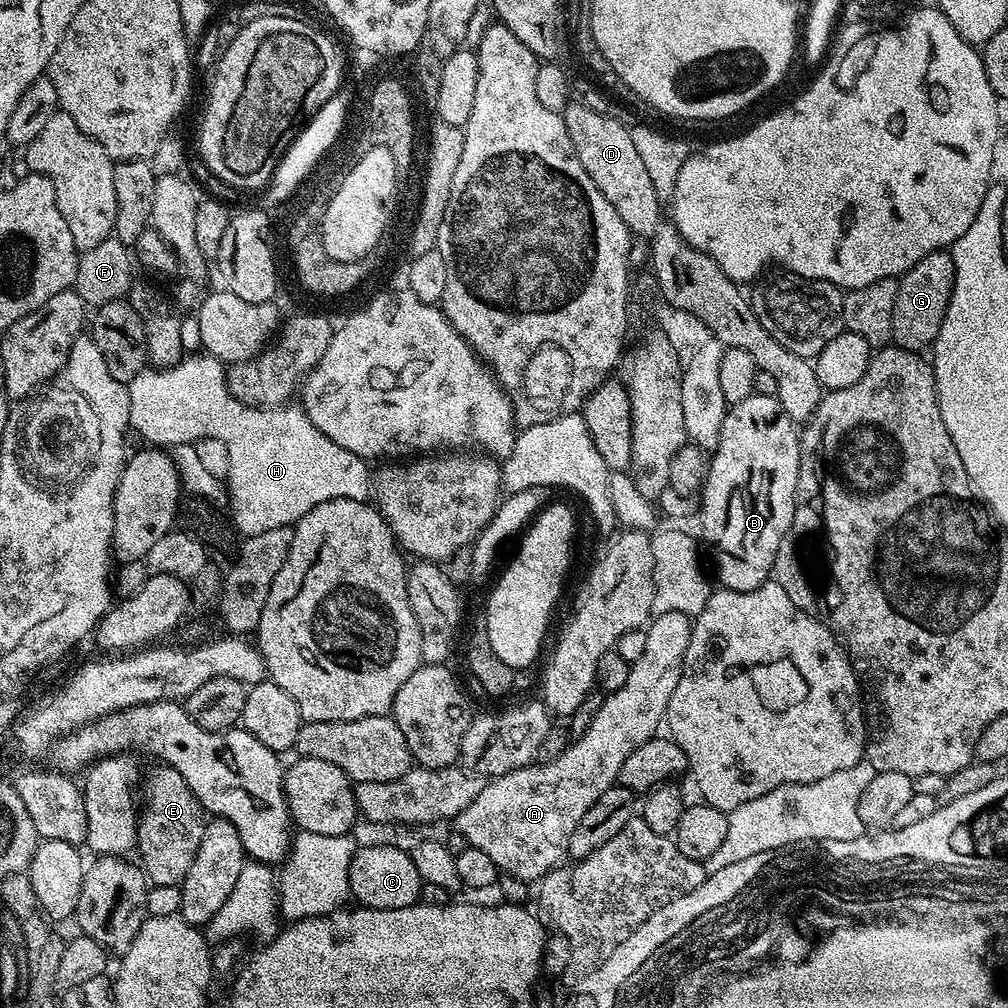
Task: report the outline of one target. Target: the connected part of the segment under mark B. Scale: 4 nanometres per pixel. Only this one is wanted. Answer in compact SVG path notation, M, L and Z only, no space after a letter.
M753 394L750 398L746 398L746 402L738 402L731 405L726 414L722 426L722 434L720 441L716 447L716 451L711 453L710 463L708 466L708 478L704 482L702 489L702 497L704 496L704 505L699 505L698 516L700 512L700 520L704 523L704 536L708 539L708 544L712 547L712 556L716 559L716 572L720 575L720 584L730 590L738 590L745 592L746 590L754 590L759 584L764 583L773 575L776 566L776 555L782 546L782 542L788 536L790 530L790 522L794 518L794 490L798 486L798 466L800 465L800 453L802 445L796 437L798 432L797 425L782 410L779 400L775 396L757 396Z

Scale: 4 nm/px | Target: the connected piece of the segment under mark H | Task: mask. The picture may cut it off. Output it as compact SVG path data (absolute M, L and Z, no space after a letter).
M199 354L200 356L185 355L176 364L171 367L152 367L149 366L143 372L138 374L138 378L134 378L127 384L128 397L130 398L130 418L128 423L131 431L136 432L152 446L168 446L164 444L192 444L195 440L204 440L209 436L212 440L224 444L223 451L229 458L229 472L226 477L228 483L228 504L232 507L232 516L230 512L230 523L237 533L241 532L241 537L247 538L254 534L262 534L266 530L274 530L278 526L292 526L297 520L301 520L307 512L314 510L314 506L318 506L322 502L330 502L334 498L350 498L351 500L368 500L370 496L370 468L364 457L358 454L350 454L350 450L342 450L342 446L338 446L338 442L330 442L330 438L326 438L326 434L322 434L322 430L318 430L318 426L314 426L314 422L310 422L310 418L304 413L303 407L296 406L277 406L275 408L249 408L242 402L238 402L230 394L228 389L228 381L226 379L226 368L219 360L215 360L213 356L207 354Z

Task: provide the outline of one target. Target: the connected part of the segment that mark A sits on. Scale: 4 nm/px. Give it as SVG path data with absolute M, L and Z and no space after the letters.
M678 612L653 615L646 628L646 650L642 650L642 658L631 661L630 678L626 678L622 690L605 695L602 706L588 729L575 737L568 749L554 762L533 763L505 776L489 779L482 794L478 794L474 802L470 802L454 817L455 831L461 832L471 847L484 851L500 867L501 873L508 875L509 872L516 880L533 882L547 876L563 861L560 859L565 859L568 839L570 834L574 834L574 826L578 826L582 814L586 814L586 810L590 810L590 806L598 802L600 795L619 781L622 762L626 762L629 754L642 746L642 742L657 735L656 727L659 724L661 727L668 715L670 694L674 694L674 686L678 686L691 633L692 620L687 615Z

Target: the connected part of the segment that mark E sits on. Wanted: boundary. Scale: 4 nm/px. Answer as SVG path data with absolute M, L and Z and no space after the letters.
M163 762L155 766L157 768L146 772L142 780L144 805L138 808L135 851L140 852L138 863L149 881L153 885L170 887L183 884L194 862L194 854L198 854L206 813L200 807L198 798L194 798L190 786L186 786L186 778L182 778L178 770Z

